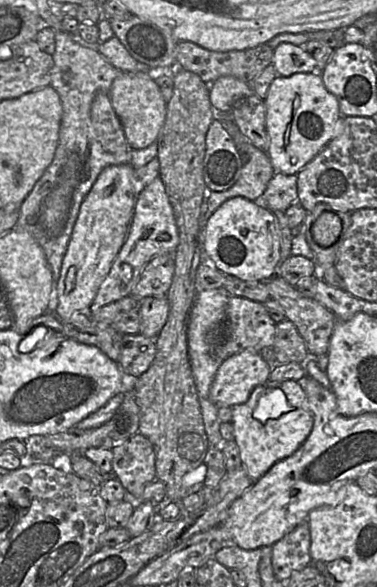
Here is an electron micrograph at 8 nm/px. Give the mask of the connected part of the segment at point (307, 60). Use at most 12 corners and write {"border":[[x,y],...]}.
{"border":[[280,43],[272,65],[284,77],[318,71],[302,46]]}

